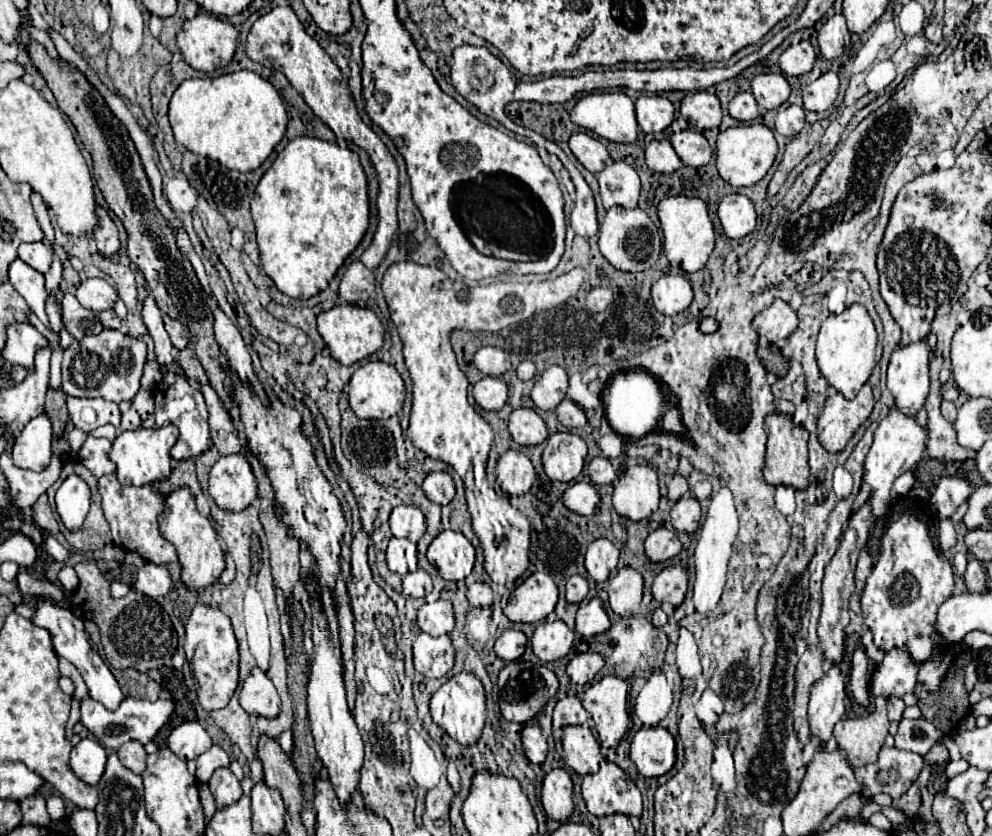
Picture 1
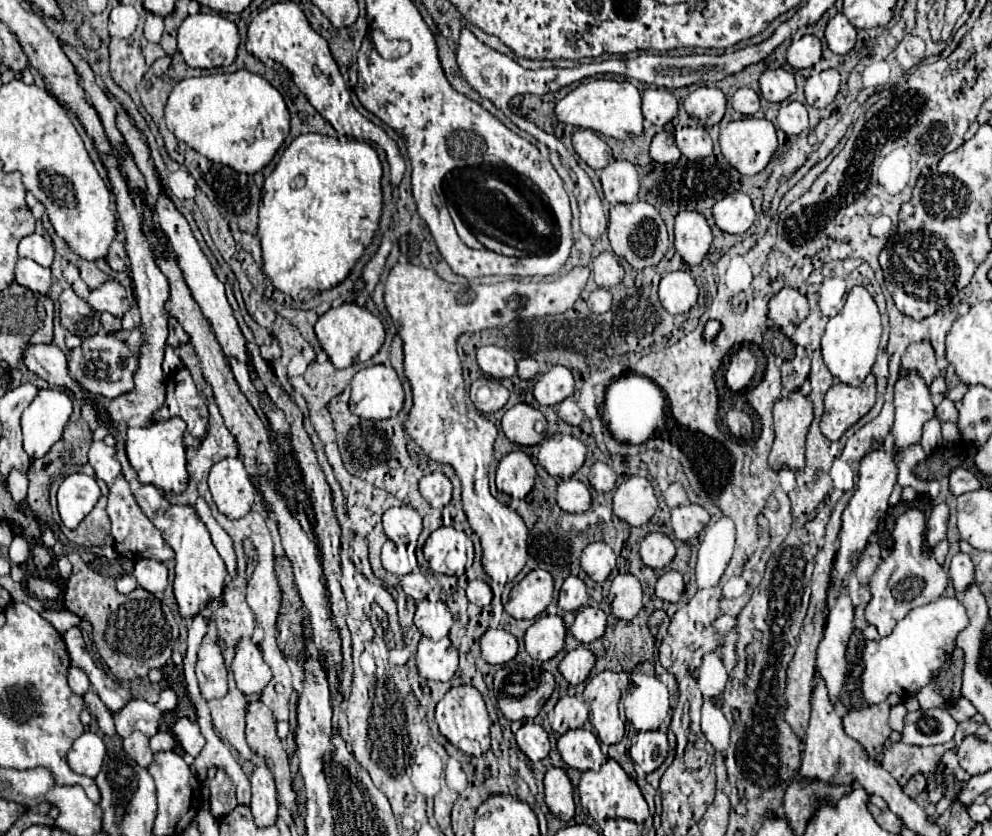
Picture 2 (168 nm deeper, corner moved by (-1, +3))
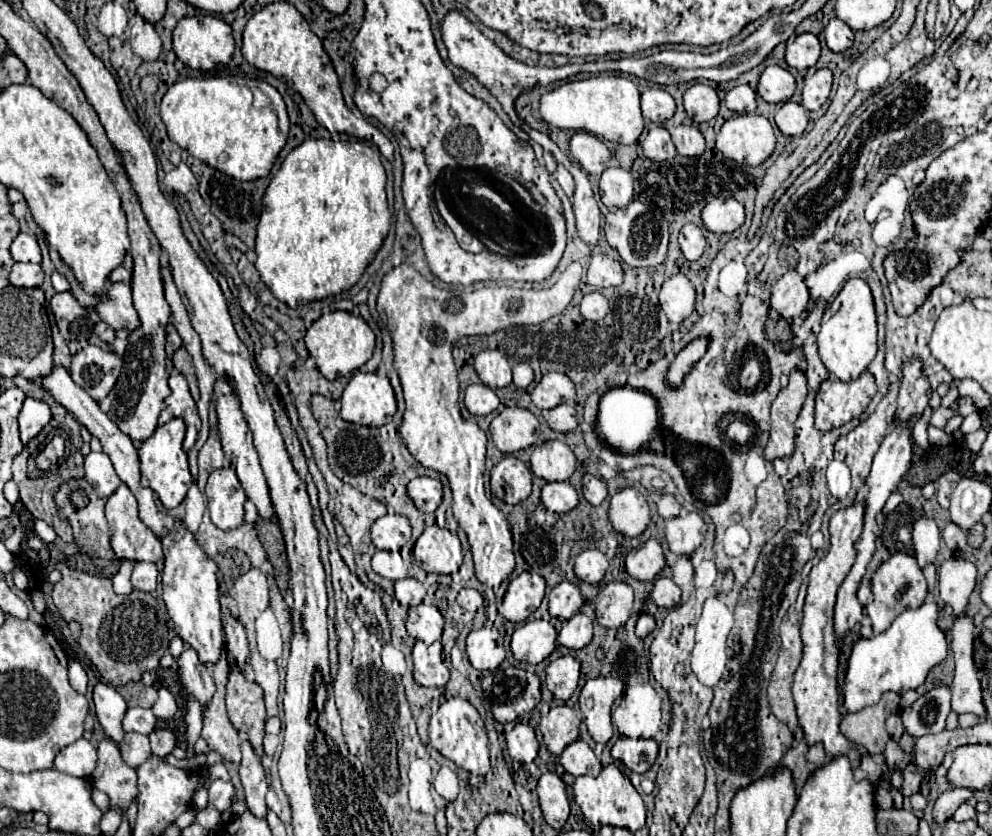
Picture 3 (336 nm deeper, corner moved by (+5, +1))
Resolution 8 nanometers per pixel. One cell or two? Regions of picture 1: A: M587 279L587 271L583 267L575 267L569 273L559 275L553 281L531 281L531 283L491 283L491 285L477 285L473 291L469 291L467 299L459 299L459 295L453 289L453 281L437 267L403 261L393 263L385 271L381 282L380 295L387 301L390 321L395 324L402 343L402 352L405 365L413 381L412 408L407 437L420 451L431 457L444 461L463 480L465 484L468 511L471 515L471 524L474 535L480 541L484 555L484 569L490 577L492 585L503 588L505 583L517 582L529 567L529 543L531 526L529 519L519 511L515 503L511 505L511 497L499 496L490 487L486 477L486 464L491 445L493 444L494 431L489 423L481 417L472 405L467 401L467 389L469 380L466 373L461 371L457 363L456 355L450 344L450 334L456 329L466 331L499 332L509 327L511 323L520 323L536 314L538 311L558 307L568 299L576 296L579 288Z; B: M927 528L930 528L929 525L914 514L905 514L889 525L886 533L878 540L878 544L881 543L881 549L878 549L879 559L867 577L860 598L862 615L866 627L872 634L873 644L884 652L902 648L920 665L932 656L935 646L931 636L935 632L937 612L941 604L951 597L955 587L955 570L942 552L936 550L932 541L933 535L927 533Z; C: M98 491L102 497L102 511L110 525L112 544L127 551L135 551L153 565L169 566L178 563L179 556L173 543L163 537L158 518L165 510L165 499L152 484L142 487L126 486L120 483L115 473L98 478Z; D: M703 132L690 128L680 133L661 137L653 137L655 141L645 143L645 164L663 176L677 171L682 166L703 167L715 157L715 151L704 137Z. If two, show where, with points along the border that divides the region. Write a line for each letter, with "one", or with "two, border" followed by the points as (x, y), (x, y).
A: one
B: one
C: one
D: two, border (669, 136), (674, 152), (684, 165)

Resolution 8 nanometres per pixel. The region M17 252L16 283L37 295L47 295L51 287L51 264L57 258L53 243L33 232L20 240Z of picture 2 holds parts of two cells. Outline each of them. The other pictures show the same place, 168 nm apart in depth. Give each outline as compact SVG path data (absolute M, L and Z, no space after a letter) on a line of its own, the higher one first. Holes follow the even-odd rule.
M36 232L20 240L17 252L19 258L34 260L46 268L51 268L51 264L57 258L53 243Z
M19 258L15 266L15 281L37 295L47 295L51 287L51 268L28 258Z

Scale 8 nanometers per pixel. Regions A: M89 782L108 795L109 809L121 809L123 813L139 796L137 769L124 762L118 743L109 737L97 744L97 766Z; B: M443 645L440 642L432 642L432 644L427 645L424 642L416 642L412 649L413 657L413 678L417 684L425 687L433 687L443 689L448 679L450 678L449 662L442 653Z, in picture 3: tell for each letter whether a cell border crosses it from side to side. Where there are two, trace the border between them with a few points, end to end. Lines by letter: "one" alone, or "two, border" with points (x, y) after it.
A: one
B: one

